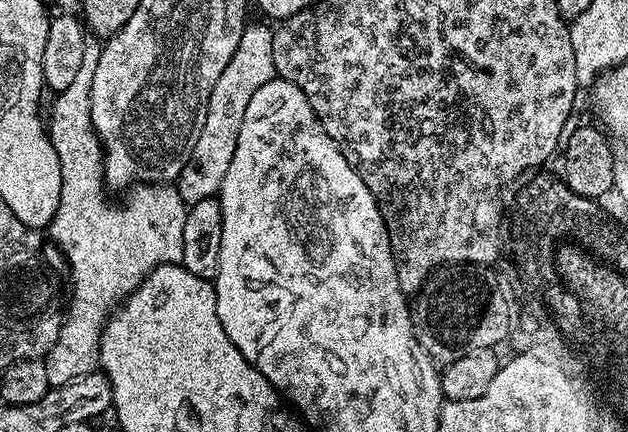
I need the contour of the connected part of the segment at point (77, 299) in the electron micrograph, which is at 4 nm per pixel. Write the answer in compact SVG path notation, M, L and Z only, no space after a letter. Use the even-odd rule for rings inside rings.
M97 41L86 42L83 65L79 65L71 85L67 85L65 91L56 92L54 99L57 100L53 108L47 111L49 140L51 145L55 145L55 154L59 157L59 173L63 177L63 185L59 189L59 209L55 209L55 217L48 225L47 234L61 246L69 262L69 271L73 274L73 300L70 303L68 300L67 314L59 337L44 358L50 388L67 385L76 378L96 372L101 361L101 330L105 327L106 319L156 267L164 263L181 263L183 257L183 227L187 205L183 197L179 197L176 186L168 183L142 183L134 186L124 196L126 199L122 207L112 207L105 200L105 156L89 116L89 86L91 77L95 77L95 65L99 65L102 48L100 42L93 42Z

